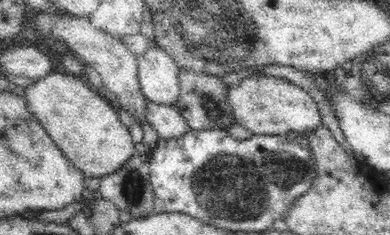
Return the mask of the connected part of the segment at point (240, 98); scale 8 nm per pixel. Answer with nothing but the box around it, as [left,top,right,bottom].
[227,76,318,135]

